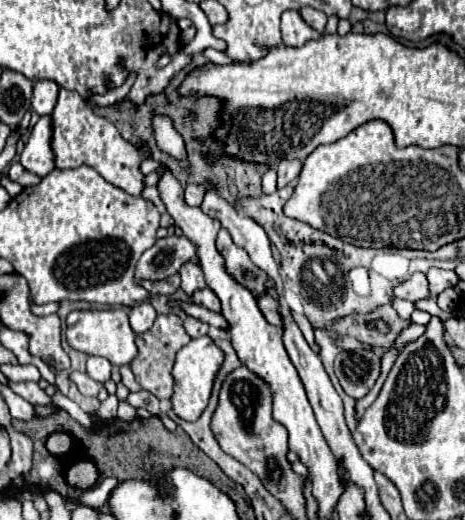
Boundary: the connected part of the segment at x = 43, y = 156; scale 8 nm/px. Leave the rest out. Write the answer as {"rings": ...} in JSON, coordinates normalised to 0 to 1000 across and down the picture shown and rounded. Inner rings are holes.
{"rings":[[[88,223],[75,246],[67,250],[54,288],[45,292],[45,315],[58,331],[71,331],[80,338],[101,338],[118,323],[105,269],[110,269],[110,227]]]}

